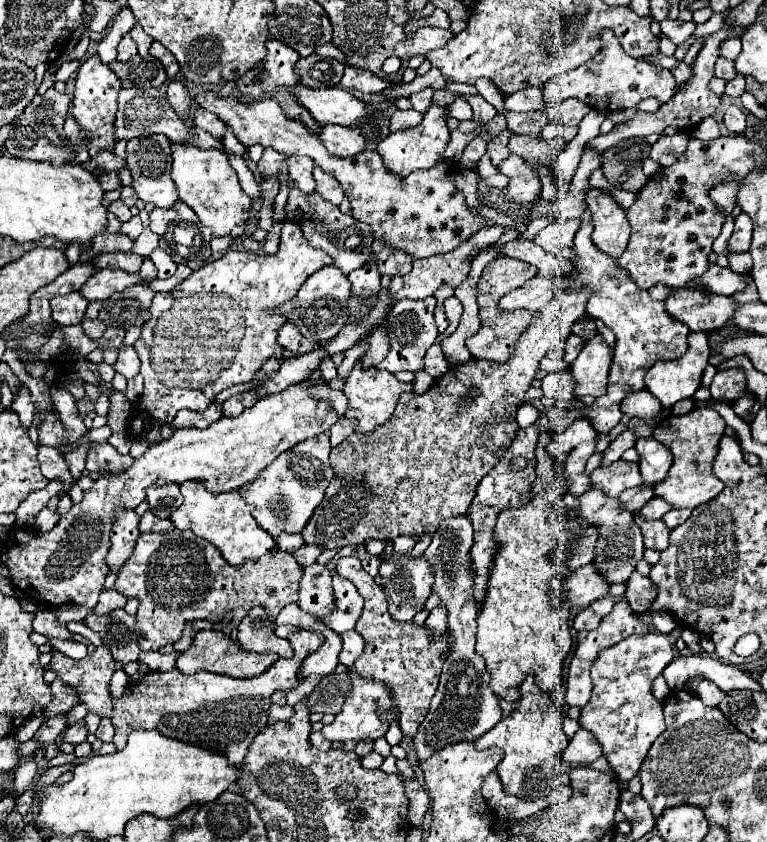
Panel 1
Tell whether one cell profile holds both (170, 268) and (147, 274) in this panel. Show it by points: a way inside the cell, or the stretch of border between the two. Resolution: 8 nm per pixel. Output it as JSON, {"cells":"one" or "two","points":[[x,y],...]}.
{"cells":"two","points":[[149,257],[149,259],[154,263],[154,266],[156,266],[156,268],[158,269],[157,279]]}

